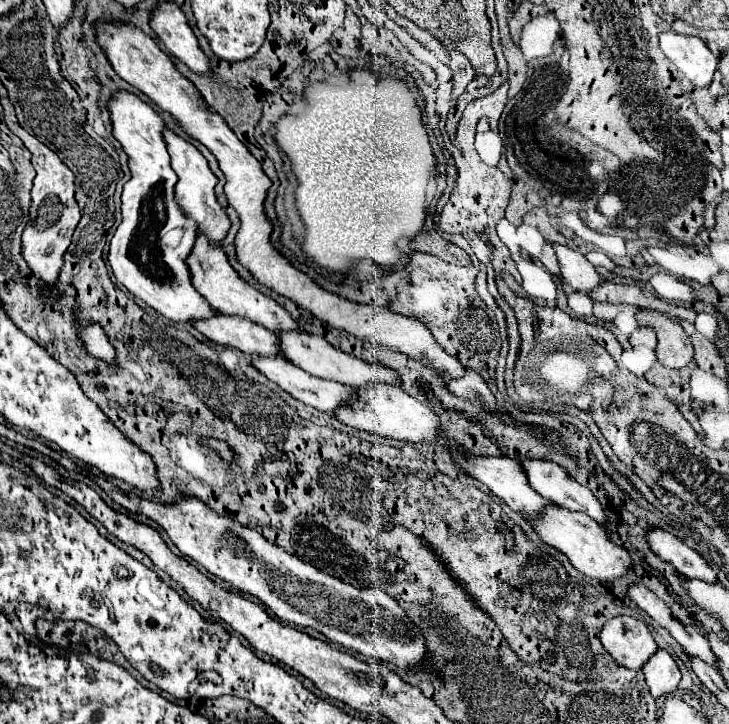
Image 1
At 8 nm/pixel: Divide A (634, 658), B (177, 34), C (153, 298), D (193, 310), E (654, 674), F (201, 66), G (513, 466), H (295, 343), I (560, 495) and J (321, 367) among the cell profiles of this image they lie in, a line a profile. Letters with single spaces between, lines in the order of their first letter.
A
B F
C D
E
G
H J
I

